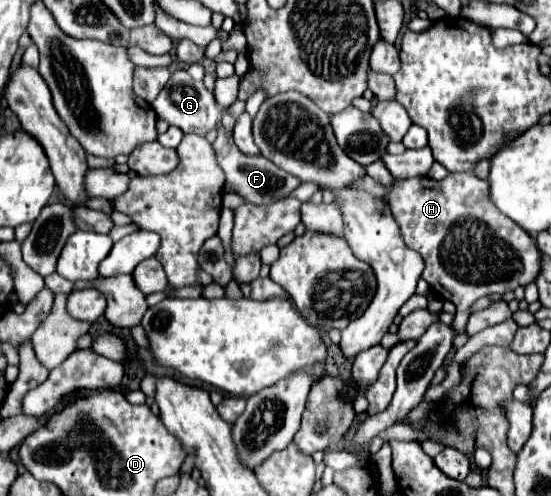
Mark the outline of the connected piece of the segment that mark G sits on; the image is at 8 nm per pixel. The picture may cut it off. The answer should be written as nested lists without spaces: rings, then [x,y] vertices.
[[[186,71],[172,73],[166,87],[152,101],[152,109],[156,111],[158,119],[164,119],[170,125],[180,127],[184,133],[198,133],[198,135],[204,135],[210,129],[214,129],[222,117],[214,95],[204,87],[202,81],[194,81]]]

